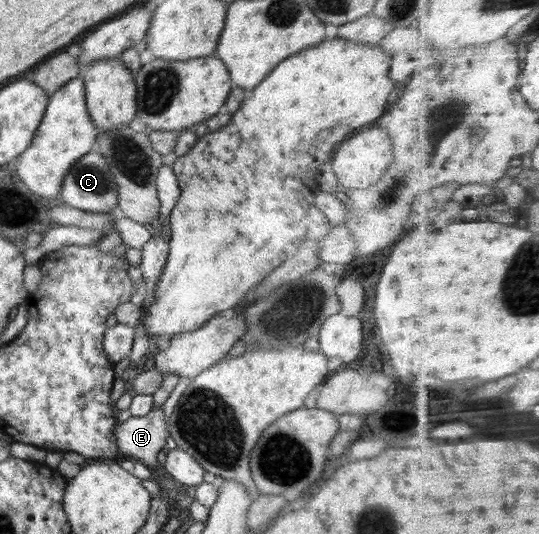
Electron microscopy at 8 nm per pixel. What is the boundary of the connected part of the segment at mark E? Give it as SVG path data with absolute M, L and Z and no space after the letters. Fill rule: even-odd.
M160 406L151 409L148 415L132 416L118 422L114 435L120 456L141 460L151 469L164 451L163 446L169 436L168 423Z

